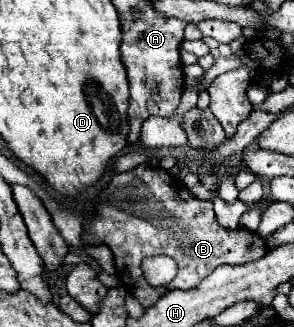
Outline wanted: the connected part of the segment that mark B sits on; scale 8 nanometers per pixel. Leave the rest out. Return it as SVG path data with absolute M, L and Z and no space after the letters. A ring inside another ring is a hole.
M138 165L138 167L130 169L130 171L118 173L110 181L110 185L102 191L102 195L98 199L100 211L98 211L96 219L94 219L94 223L88 225L88 231L98 235L100 241L112 249L118 279L142 303L144 309L152 307L156 303L156 297L166 293L166 287L150 287L148 281L144 279L140 263L148 255L170 255L172 259L176 259L178 275L174 277L174 283L182 283L182 289L190 289L190 287L196 287L204 277L208 277L208 273L212 273L218 265L256 261L256 259L264 257L266 251L268 251L266 249L268 245L266 245L266 241L260 235L256 235L256 233L252 233L252 231L248 231L244 227L238 227L234 231L228 231L228 229L220 227L210 201L198 201L198 199L180 199L180 201L172 201L170 199L170 201L164 201L164 197L160 197L160 195L172 197L170 185L178 185L178 179L172 177L168 171L164 171L162 167ZM150 195L158 197L160 201L164 201L164 205L156 205Z

